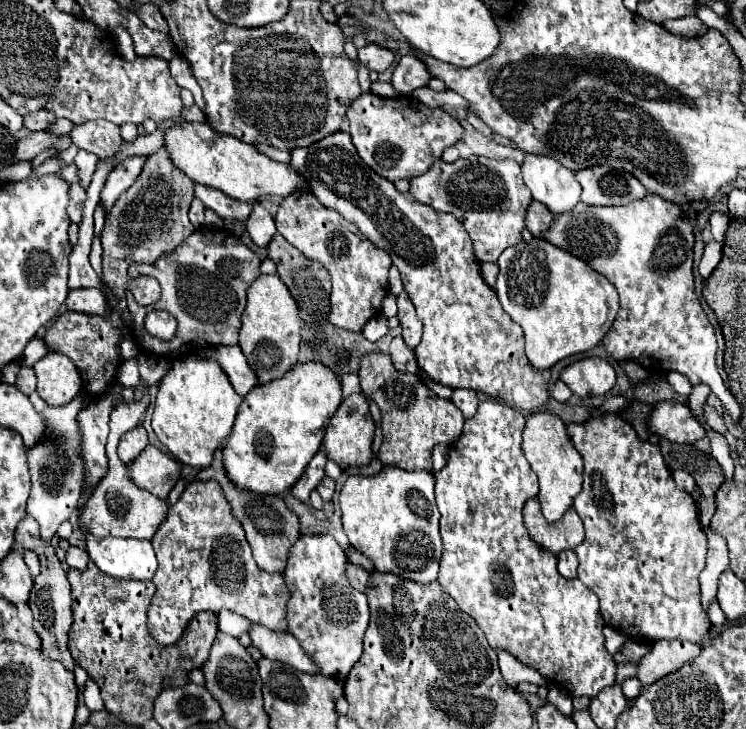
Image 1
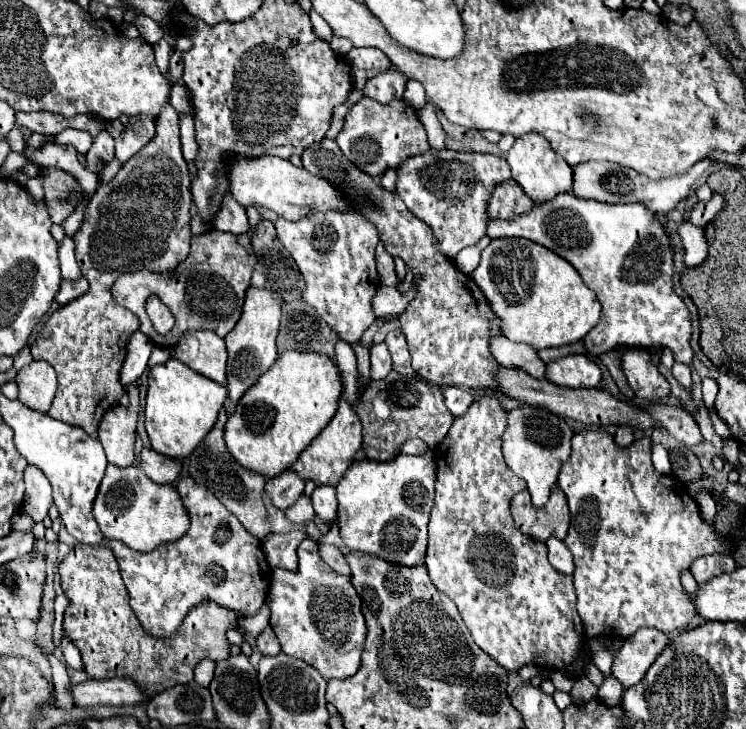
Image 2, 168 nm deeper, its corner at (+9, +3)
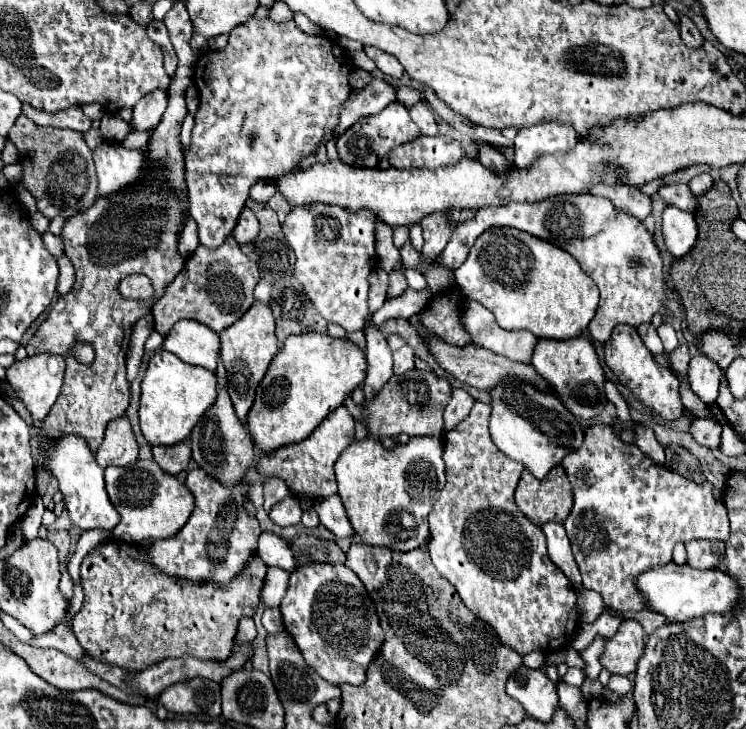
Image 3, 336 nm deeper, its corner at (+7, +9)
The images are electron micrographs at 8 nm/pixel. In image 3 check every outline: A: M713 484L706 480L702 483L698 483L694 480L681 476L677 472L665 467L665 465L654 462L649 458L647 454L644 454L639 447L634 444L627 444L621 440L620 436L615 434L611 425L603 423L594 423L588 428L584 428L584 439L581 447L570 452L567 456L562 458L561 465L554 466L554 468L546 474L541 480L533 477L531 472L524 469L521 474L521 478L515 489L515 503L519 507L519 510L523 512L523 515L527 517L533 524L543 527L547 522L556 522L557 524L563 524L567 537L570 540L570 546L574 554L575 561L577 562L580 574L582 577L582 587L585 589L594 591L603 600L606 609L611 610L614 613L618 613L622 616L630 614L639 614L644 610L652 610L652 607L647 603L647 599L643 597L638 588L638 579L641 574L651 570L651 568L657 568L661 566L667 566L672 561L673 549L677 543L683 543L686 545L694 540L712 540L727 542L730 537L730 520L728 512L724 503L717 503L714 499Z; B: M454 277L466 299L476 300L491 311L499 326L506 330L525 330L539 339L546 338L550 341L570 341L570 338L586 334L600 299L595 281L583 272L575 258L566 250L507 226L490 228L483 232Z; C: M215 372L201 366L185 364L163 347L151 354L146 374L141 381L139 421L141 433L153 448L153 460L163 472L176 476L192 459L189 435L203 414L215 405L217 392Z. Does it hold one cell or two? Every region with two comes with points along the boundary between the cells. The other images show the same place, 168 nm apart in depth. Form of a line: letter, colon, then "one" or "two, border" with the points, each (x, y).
A: two, border (561, 465), (570, 484), (573, 496), (573, 503), (563, 523)
B: one
C: two, border (187, 440), (179, 441), (173, 445), (155, 445), (153, 447)

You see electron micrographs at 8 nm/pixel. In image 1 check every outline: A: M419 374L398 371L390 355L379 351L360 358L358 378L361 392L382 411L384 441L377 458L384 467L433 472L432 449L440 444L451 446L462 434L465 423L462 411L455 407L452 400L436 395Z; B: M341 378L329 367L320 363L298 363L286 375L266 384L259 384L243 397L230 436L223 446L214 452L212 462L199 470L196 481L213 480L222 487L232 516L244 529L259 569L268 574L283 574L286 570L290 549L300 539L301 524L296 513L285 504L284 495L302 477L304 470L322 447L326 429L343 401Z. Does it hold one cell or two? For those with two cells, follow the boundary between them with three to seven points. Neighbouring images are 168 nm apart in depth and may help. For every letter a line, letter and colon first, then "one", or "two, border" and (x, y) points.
A: one
B: two, border (222, 447), (221, 455), (225, 475), (236, 487), (257, 494), (283, 496)

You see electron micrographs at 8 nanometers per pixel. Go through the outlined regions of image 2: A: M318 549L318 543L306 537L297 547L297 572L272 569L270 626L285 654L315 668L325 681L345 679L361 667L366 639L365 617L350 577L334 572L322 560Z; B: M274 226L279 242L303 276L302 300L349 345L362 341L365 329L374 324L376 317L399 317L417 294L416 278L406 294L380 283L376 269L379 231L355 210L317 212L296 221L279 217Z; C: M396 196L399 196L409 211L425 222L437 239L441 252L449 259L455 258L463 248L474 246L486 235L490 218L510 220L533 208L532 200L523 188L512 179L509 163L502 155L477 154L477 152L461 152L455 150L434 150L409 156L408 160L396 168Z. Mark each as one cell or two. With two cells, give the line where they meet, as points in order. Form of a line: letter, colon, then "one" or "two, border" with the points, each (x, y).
A: one
B: two, border (381, 284), (371, 301), (372, 311), (376, 316)
C: two, border (511, 179), (505, 179), (492, 190), (485, 208), (490, 217)

